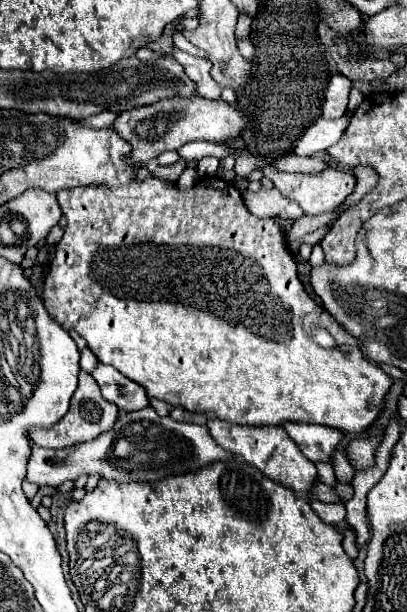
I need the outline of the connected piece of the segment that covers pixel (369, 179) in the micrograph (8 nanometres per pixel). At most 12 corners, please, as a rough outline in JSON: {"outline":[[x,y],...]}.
{"outline":[[355,168],[357,188],[353,198],[361,200],[375,186],[373,168]]}

